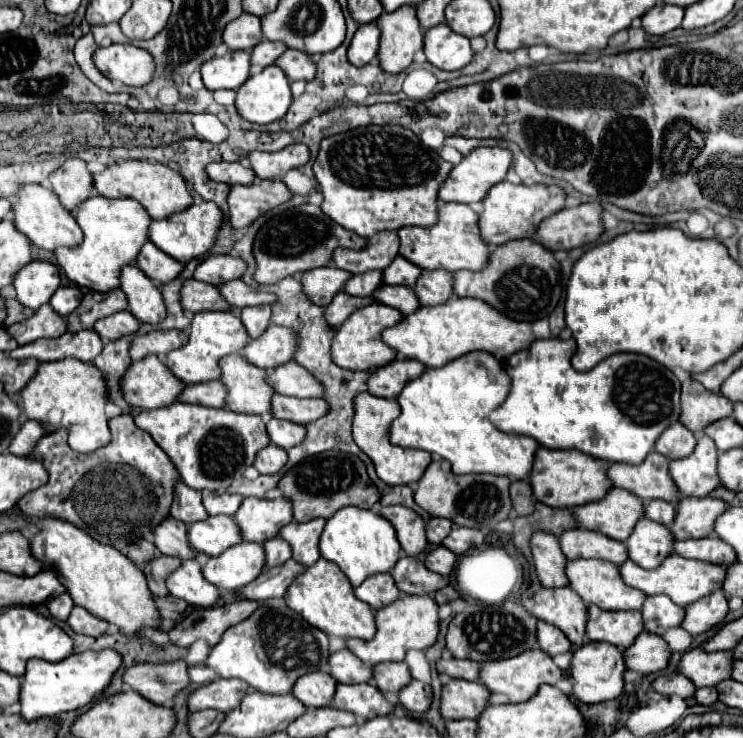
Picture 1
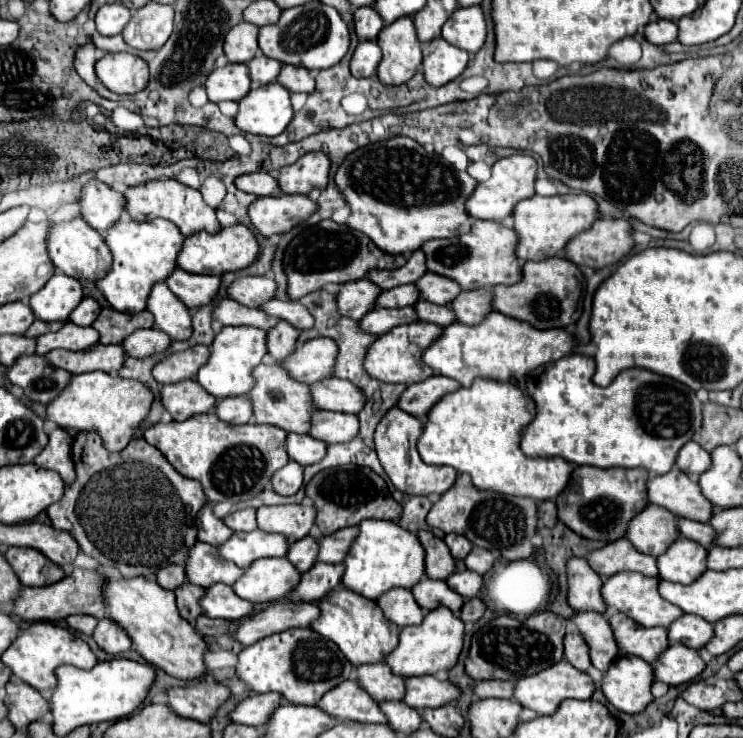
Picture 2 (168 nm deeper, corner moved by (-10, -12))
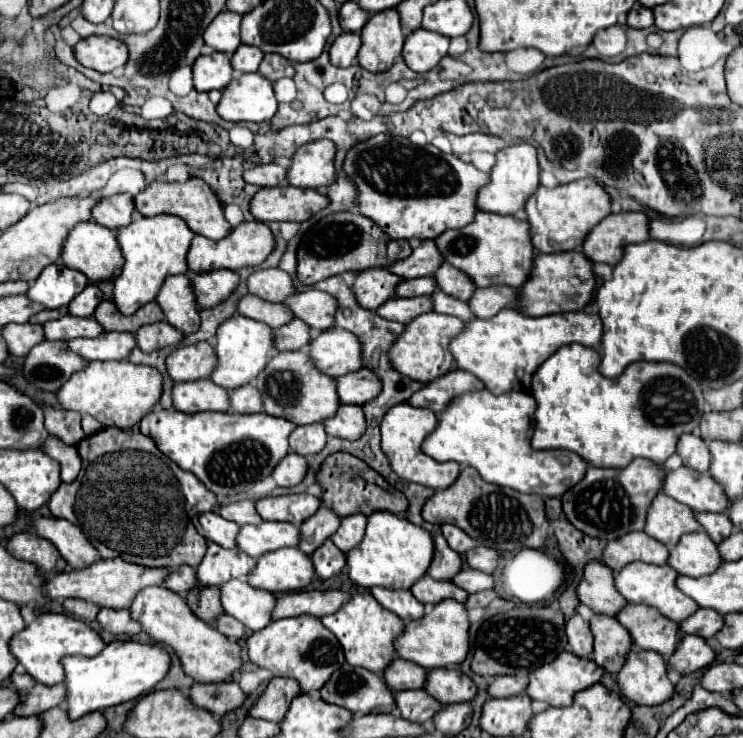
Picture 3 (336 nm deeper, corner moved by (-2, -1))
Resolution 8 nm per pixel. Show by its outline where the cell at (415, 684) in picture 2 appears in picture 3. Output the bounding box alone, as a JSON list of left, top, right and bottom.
[424,667,478,705]

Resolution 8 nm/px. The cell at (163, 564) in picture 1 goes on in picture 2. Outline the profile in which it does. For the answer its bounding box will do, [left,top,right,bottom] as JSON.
[174,582,204,622]

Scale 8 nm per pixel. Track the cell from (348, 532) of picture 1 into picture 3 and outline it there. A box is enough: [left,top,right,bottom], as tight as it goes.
[348,511,434,589]

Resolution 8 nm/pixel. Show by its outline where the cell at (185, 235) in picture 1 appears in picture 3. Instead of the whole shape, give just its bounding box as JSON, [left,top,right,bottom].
[188,221,276,273]

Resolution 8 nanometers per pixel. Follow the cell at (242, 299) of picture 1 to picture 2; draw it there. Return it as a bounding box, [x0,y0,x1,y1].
[260,300,314,330]

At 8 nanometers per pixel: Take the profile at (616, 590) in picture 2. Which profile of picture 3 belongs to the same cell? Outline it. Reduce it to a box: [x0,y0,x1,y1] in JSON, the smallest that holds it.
[616,561,698,623]

